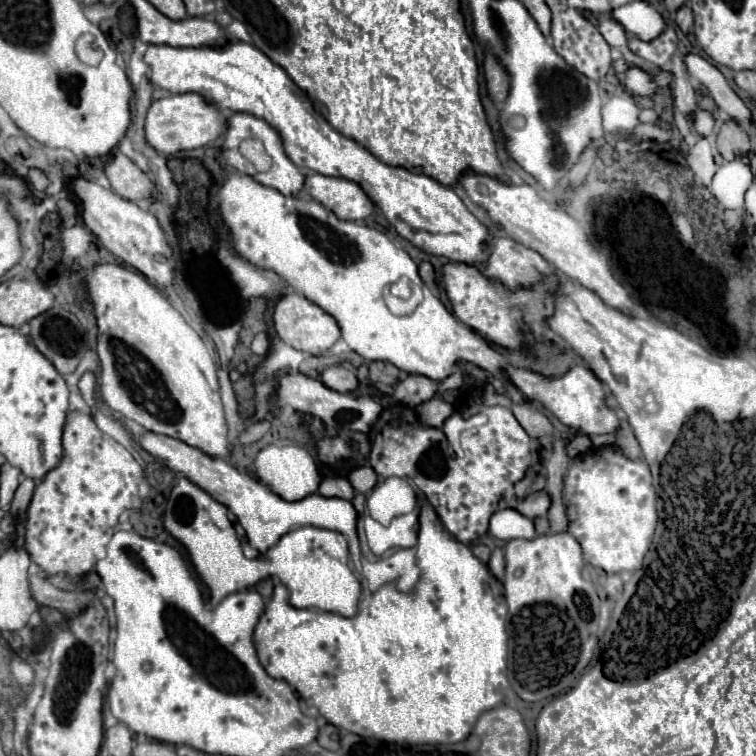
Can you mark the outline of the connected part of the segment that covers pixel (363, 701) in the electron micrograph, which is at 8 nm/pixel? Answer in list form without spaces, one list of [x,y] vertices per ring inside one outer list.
[[[427,503],[421,505],[419,511],[419,541],[417,541],[417,565],[421,569],[419,581],[415,583],[413,591],[399,591],[395,583],[385,583],[377,591],[371,591],[367,583],[363,581],[363,593],[359,601],[359,609],[353,617],[343,617],[337,613],[325,613],[317,609],[297,609],[289,603],[289,591],[283,585],[277,585],[273,591],[271,601],[265,607],[265,613],[261,615],[257,627],[255,627],[255,645],[261,657],[261,665],[267,669],[267,673],[275,679],[285,679],[289,685],[293,685],[299,695],[305,699],[307,705],[315,705],[319,713],[333,725],[343,727],[351,733],[357,733],[361,737],[371,737],[379,741],[395,741],[395,743],[411,743],[411,745],[427,745],[427,743],[459,743],[465,741],[475,727],[475,721],[481,713],[487,709],[497,707],[503,701],[503,693],[509,687],[507,681],[507,633],[505,633],[505,615],[507,615],[507,603],[503,597],[503,585],[491,575],[485,563],[481,563],[467,545],[459,545],[459,541],[451,541],[443,529],[439,529],[439,521],[435,521],[435,513],[431,513],[431,507]]]

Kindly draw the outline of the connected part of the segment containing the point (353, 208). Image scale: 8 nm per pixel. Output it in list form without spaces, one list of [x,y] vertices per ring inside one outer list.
[[[311,173],[305,177],[305,191],[325,209],[333,211],[339,219],[359,221],[371,215],[375,209],[367,193],[347,179]]]

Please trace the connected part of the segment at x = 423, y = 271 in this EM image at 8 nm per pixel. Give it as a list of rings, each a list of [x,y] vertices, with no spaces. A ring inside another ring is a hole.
[[[427,261],[421,263],[419,265],[419,275],[421,275],[425,285],[435,285],[435,269],[433,269],[431,263],[427,263]]]

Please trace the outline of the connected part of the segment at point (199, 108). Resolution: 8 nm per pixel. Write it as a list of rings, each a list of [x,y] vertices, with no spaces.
[[[183,93],[183,95],[173,95],[173,97],[163,97],[151,103],[147,117],[145,117],[145,139],[147,143],[161,153],[177,153],[177,151],[185,151],[185,149],[199,149],[205,147],[213,141],[217,141],[225,131],[225,115],[219,113],[219,109],[211,109],[211,105],[207,105],[207,101],[203,101],[203,97],[195,97],[195,93]]]

